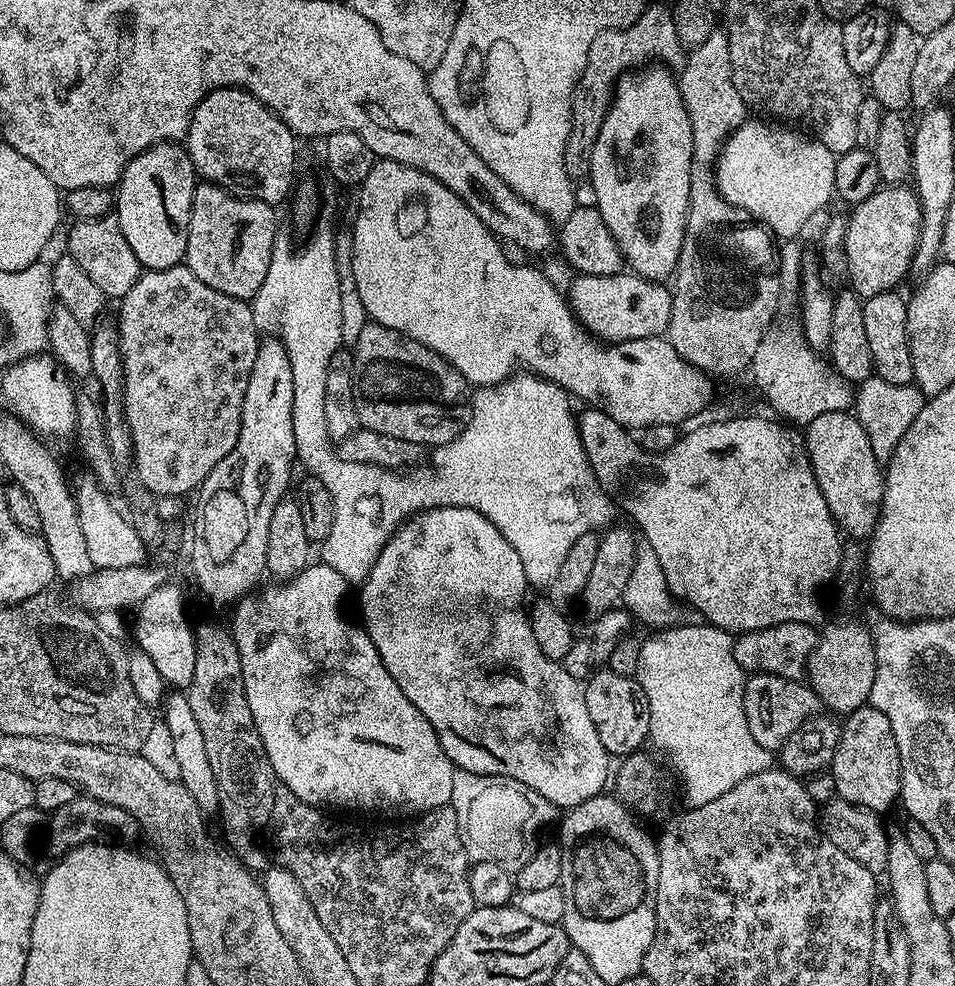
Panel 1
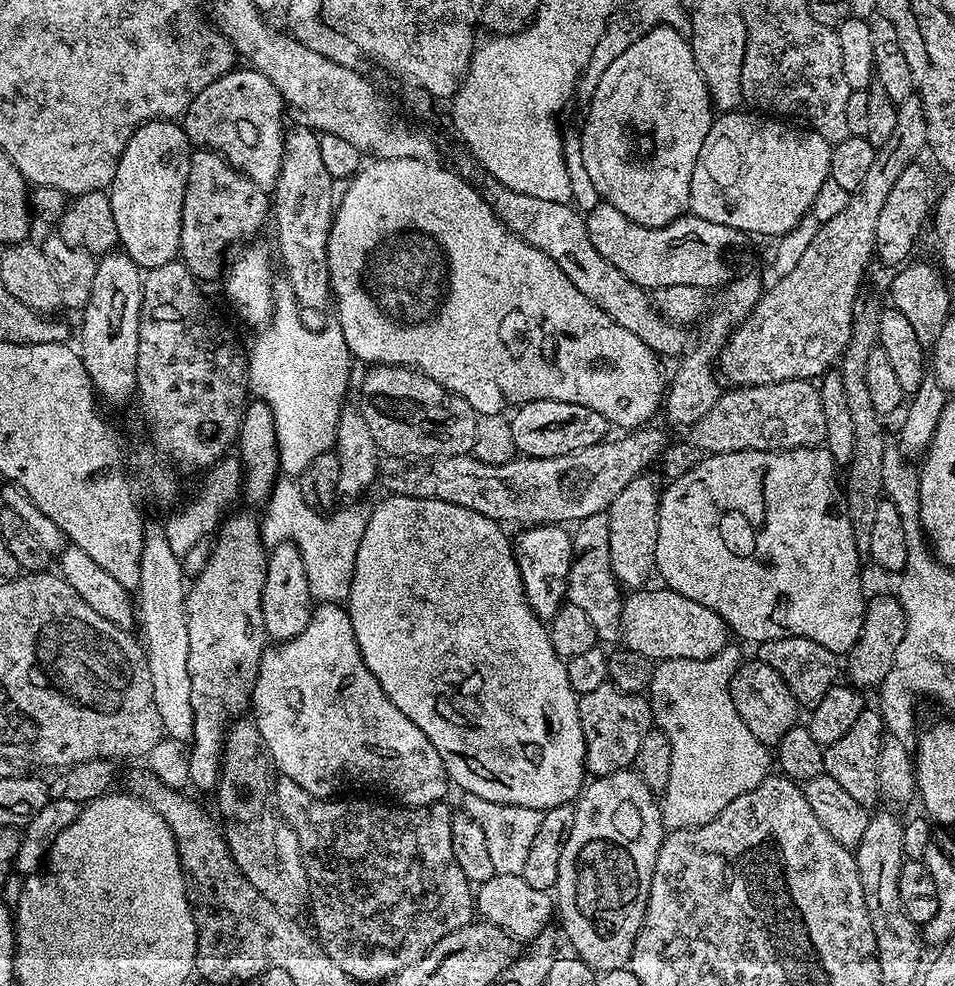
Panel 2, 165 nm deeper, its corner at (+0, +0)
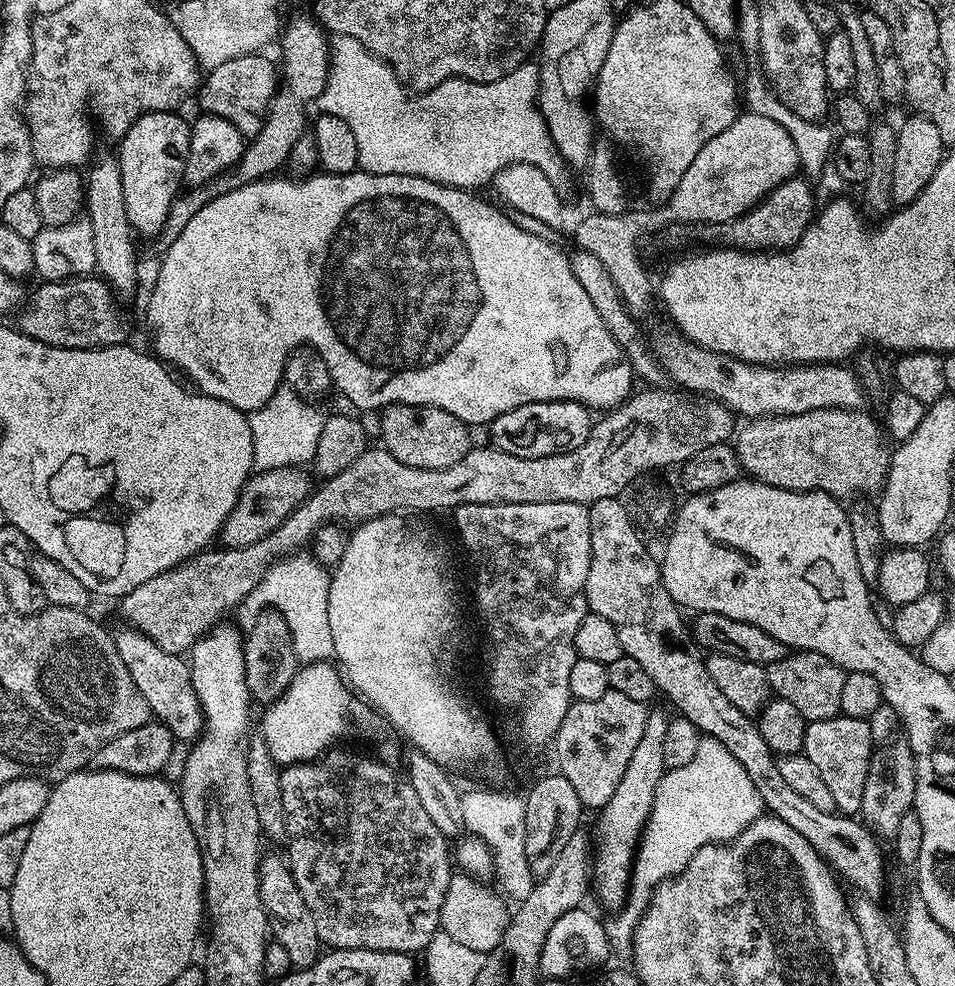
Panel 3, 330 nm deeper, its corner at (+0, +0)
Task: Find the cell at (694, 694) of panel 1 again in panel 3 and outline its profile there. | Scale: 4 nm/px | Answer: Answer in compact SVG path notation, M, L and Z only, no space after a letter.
M711 738L701 739L691 762L686 762L686 766L681 768L667 769L654 794L654 806L648 825L644 828L644 835L638 841L636 859L632 865L632 882L628 886L628 898L613 915L617 916L612 921L609 919L606 924L608 941L613 949L617 953L627 953L631 949L632 936L636 933L638 922L644 917L644 911L662 881L670 880L682 870L686 870L694 854L698 854L698 850L705 848L707 844L723 844L736 839L736 836L746 831L764 811L764 803L762 798L758 798L758 790L754 790L754 782L750 782L750 774L742 770L738 758L734 758L734 754L730 754L730 750L722 746L722 742Z

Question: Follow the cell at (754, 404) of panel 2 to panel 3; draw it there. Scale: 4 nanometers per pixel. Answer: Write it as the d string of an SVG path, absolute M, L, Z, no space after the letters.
M826 407L805 414L755 417L736 434L734 447L741 469L764 484L798 492L828 492L840 500L879 493L892 452L885 429L866 413Z

